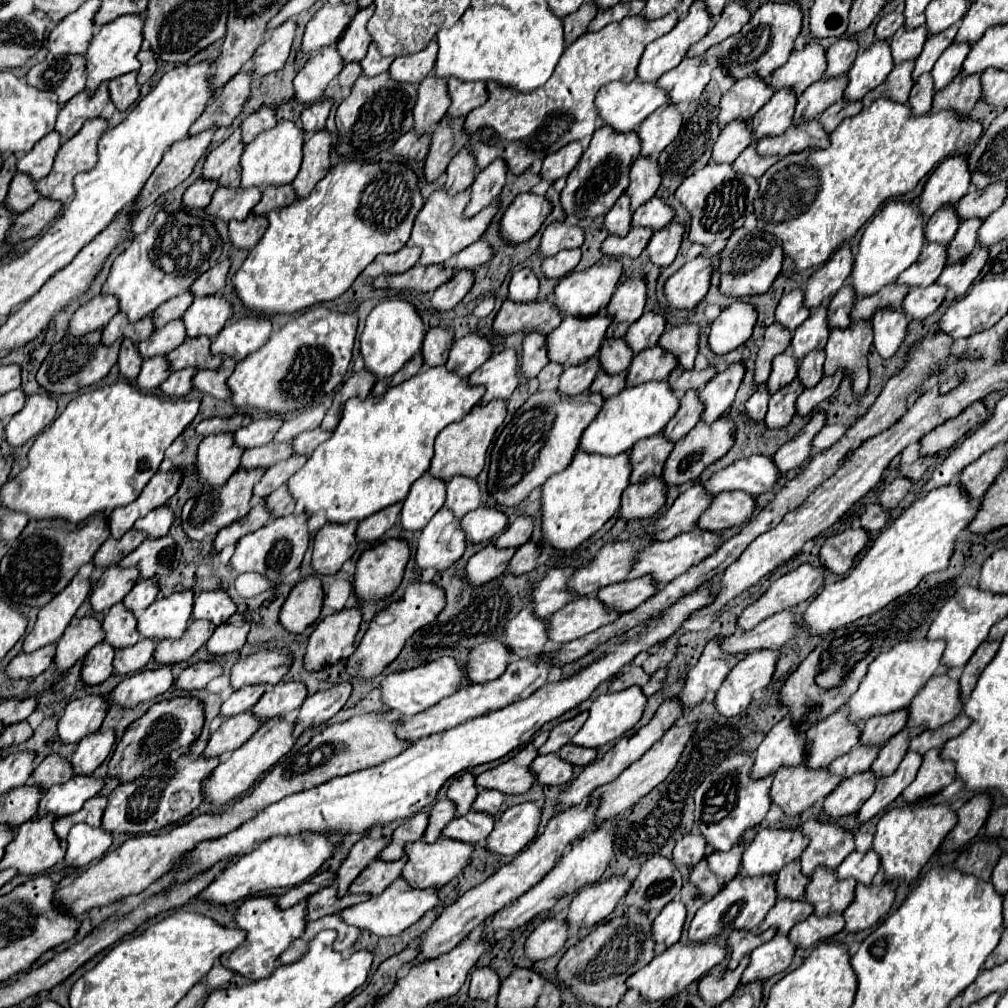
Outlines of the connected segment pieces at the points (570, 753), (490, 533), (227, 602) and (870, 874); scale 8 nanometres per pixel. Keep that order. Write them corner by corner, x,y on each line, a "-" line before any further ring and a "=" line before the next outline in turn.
565,745
563,749
559,749
559,757
569,761
571,765
589,765
595,761
597,751
595,749
587,749
587,747
575,747
575,745
=
477,507
461,519
461,527
471,543
495,539
507,525
507,515
495,507
=
203,591
195,599
193,617
195,619
207,619
215,625
225,623
233,613
237,611
237,605
225,591
=
869,849
867,853
859,853
859,851
853,851
851,855
845,857
845,861
837,867
837,875
839,879
847,879
847,877
853,877
857,879
859,883
867,883
871,885
875,873
879,871
881,863
879,863
879,855
875,855
873,849

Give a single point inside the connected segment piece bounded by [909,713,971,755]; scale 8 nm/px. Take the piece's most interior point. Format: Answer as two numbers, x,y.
927,740

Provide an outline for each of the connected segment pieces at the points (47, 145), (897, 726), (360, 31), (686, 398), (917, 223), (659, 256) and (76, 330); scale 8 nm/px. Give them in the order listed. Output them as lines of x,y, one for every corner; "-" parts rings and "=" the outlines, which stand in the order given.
51,131
29,153
23,153
17,157
17,171
29,175
33,181
43,179
53,169
53,159
61,147
59,133
=
907,707
903,711
895,711
895,715
875,715
875,719
869,719
861,733
861,743
871,745
879,743
883,745
889,741
895,733
899,733
907,725
=
373,3
369,7
365,7
365,9
359,9
359,13
349,23
343,37
337,41
337,49
339,49
345,63
361,61
367,55
367,47
371,43
371,35
367,31
367,21
371,19
373,11
375,11
=
687,391
681,397
681,407
677,411
677,415
667,423
665,427
665,437
671,441
679,441
683,435
687,435
697,421
701,419
703,413
703,401
699,399
699,391
=
889,201
867,225
861,243
859,243
859,253
855,255
855,265
853,265
853,275
851,275
851,285
857,293
857,297
867,297
877,293
881,287
895,283
897,277
911,267
923,245
923,225
927,225
927,219
919,211
915,203
905,203
905,201
=
671,223
671,225
655,231
649,245
647,245
649,259
661,267
671,265
677,251
679,251
683,231
685,231
685,225
681,225
681,223
=
101,293
75,311
69,331
75,337
75,335
85,335
87,331
105,327
117,311
119,311
119,299
115,299
115,295

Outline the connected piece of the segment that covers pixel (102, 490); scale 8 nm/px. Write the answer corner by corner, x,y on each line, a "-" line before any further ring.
123,379
81,393
45,431
37,435
27,457
29,467
3,487
1,501
7,509
23,511
33,519
61,517
71,523
79,523
97,511
129,505
159,471
165,449
195,419
199,405
197,399
169,399
159,397
157,393
143,393

